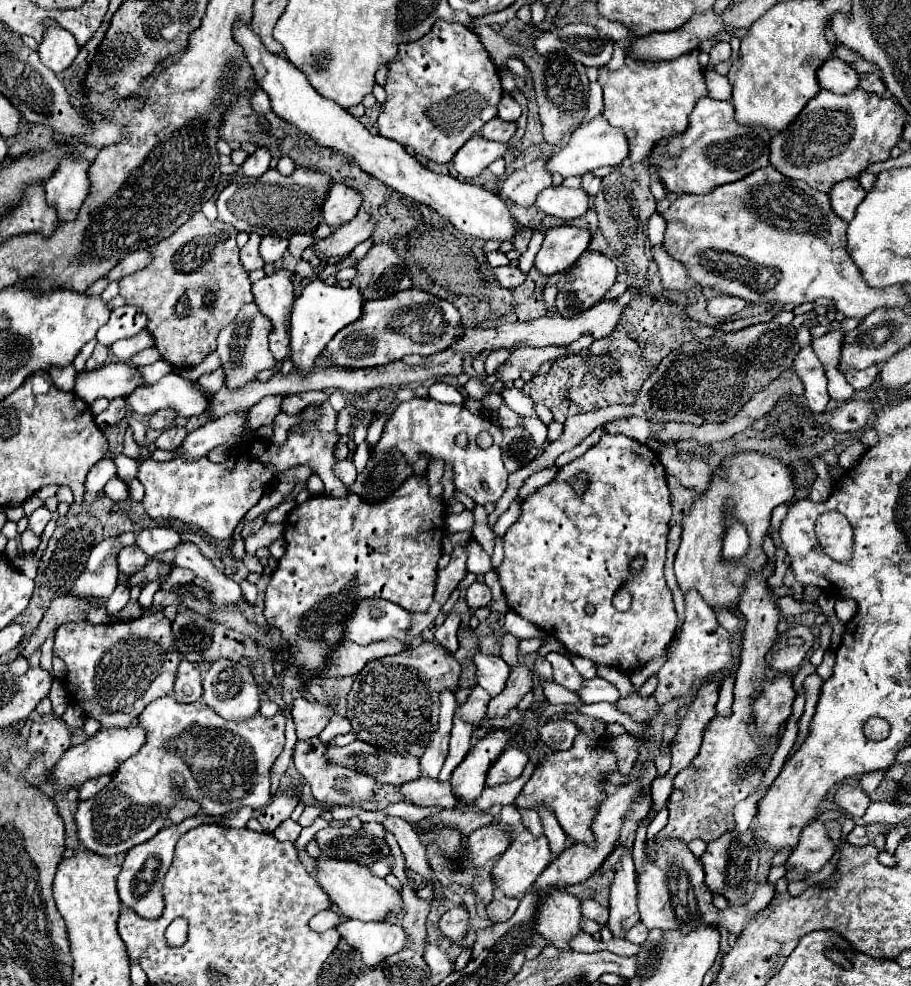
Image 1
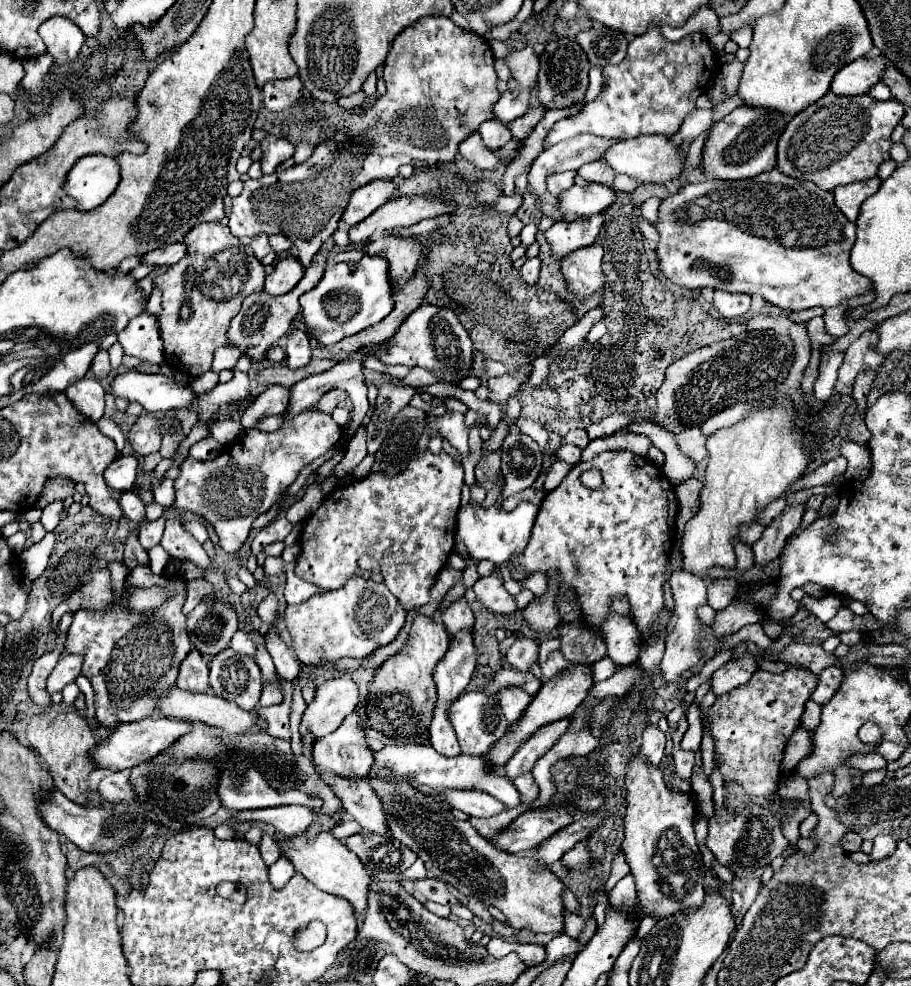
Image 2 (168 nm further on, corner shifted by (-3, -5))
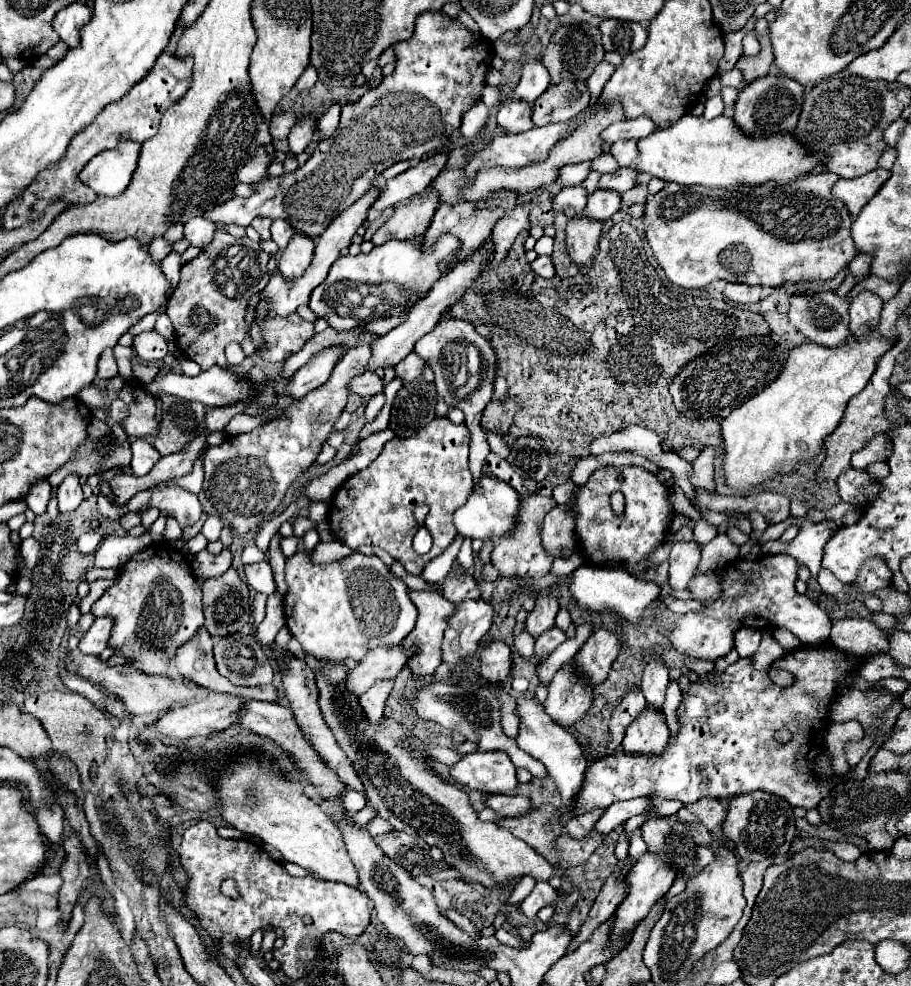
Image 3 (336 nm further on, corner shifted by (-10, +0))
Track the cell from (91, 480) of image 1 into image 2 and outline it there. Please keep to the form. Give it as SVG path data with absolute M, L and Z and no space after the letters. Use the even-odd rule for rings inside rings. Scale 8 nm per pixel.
M120 456L106 468L104 478L112 490L128 492L136 484L136 472L138 472L136 456Z

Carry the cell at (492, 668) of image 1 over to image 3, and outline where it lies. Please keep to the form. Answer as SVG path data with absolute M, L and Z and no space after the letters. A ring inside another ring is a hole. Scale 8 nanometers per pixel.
M517 697L515 703L517 703L517 715L521 719L517 745L547 767L549 775L553 777L553 781L561 793L563 805L569 809L569 799L573 799L573 795L577 793L577 787L581 787L581 775L585 775L585 769L587 769L587 759L585 759L577 739L567 729L553 723L553 719L545 713L543 703L539 703L537 699Z

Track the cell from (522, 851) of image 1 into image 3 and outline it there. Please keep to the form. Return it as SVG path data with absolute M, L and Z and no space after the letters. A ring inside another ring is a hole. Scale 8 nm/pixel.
M645 797L613 803L613 805L607 807L605 813L597 819L597 823L593 825L593 831L599 833L599 835L611 833L619 823L625 823L625 821L631 819L633 815L643 813L643 811L645 811L645 803L649 803L649 799L645 799Z

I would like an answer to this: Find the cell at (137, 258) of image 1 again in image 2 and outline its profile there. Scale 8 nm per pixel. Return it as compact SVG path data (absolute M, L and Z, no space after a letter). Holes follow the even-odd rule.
M174 242L174 244L168 244L164 248L158 248L154 252L144 254L144 264L154 264L154 266L168 264L170 266L170 264L176 264L184 254L186 254L186 244Z

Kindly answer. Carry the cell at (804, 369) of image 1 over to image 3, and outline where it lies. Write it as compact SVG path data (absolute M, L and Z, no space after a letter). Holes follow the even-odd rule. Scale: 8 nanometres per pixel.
M823 291L815 295L795 295L791 297L791 309L789 309L789 321L813 343L823 347L841 347L847 343L851 331L849 331L849 315L847 315L847 301L843 297L837 297L833 291Z

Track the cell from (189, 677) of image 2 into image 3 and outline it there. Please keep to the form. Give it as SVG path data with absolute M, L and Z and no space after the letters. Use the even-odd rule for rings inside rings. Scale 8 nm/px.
M201 627L201 631L197 631L197 635L181 645L181 649L177 649L177 657L175 657L175 665L177 665L177 671L205 687L205 689L211 689L215 693L229 693L229 695L235 695L235 697L241 697L243 701L249 701L249 699L261 699L261 701L277 701L277 691L273 685L269 687L261 687L261 691L249 691L245 687L237 687L233 683L229 683L225 677L221 677L215 669L215 661L213 661L213 639L211 635L205 631L205 627Z

